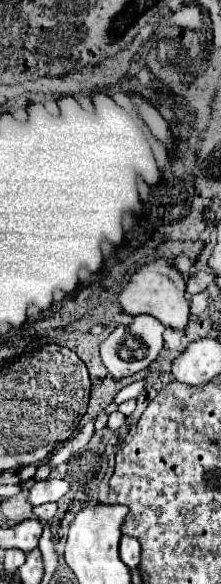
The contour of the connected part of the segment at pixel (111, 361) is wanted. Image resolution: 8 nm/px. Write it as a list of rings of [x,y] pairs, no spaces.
[[[137,315],[131,325],[119,325],[103,343],[101,343],[101,359],[111,377],[123,379],[137,371],[147,369],[163,349],[163,331],[165,327],[151,315]]]

